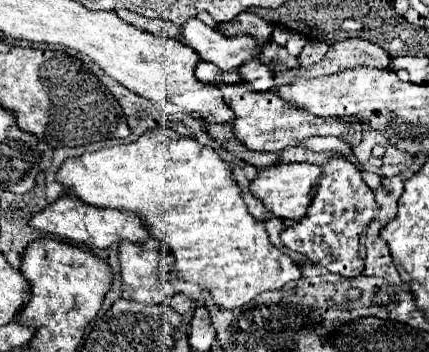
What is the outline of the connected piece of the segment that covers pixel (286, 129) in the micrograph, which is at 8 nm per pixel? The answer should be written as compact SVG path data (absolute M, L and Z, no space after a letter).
M236 86L236 92L226 96L226 104L234 112L234 120L232 120L234 136L250 150L276 152L280 148L294 146L298 140L304 140L308 136L336 136L348 146L356 146L360 142L362 126L358 120L320 118L320 116L312 116L310 112L300 112L300 108L284 108L284 102L280 102L280 96L276 96L274 92L254 92Z

